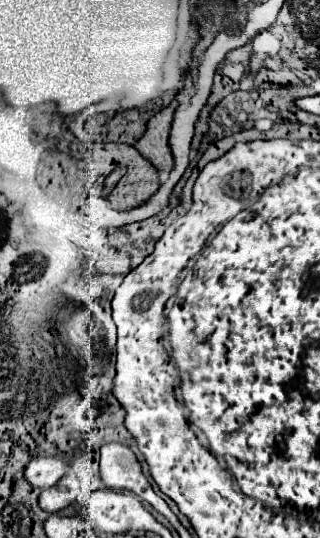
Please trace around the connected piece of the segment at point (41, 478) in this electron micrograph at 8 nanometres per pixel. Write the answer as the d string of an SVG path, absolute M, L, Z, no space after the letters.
M36 458L26 466L24 476L36 488L50 488L64 478L68 470L70 464L64 458Z

